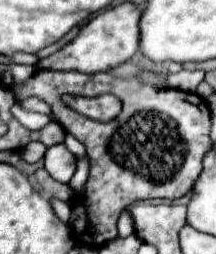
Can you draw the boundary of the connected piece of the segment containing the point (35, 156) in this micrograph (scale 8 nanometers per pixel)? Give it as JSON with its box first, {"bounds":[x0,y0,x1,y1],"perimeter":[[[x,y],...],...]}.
{"bounds":[21,142,47,164],"perimeter":[[[31,142],[31,144],[27,144],[27,146],[23,148],[21,158],[23,158],[25,162],[33,164],[33,162],[37,162],[37,160],[41,160],[41,158],[43,158],[45,150],[47,150],[47,146],[45,146],[45,144],[41,144],[41,142]]]}

